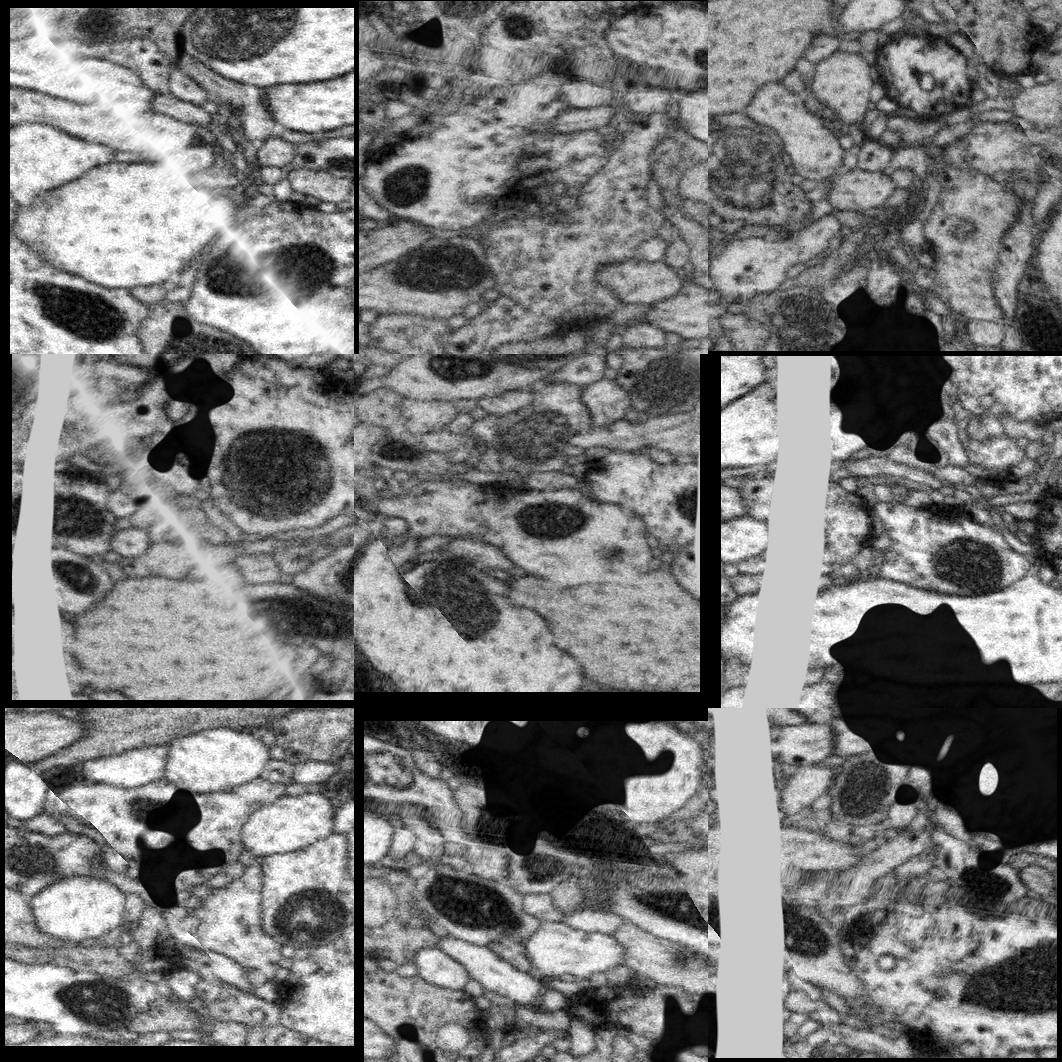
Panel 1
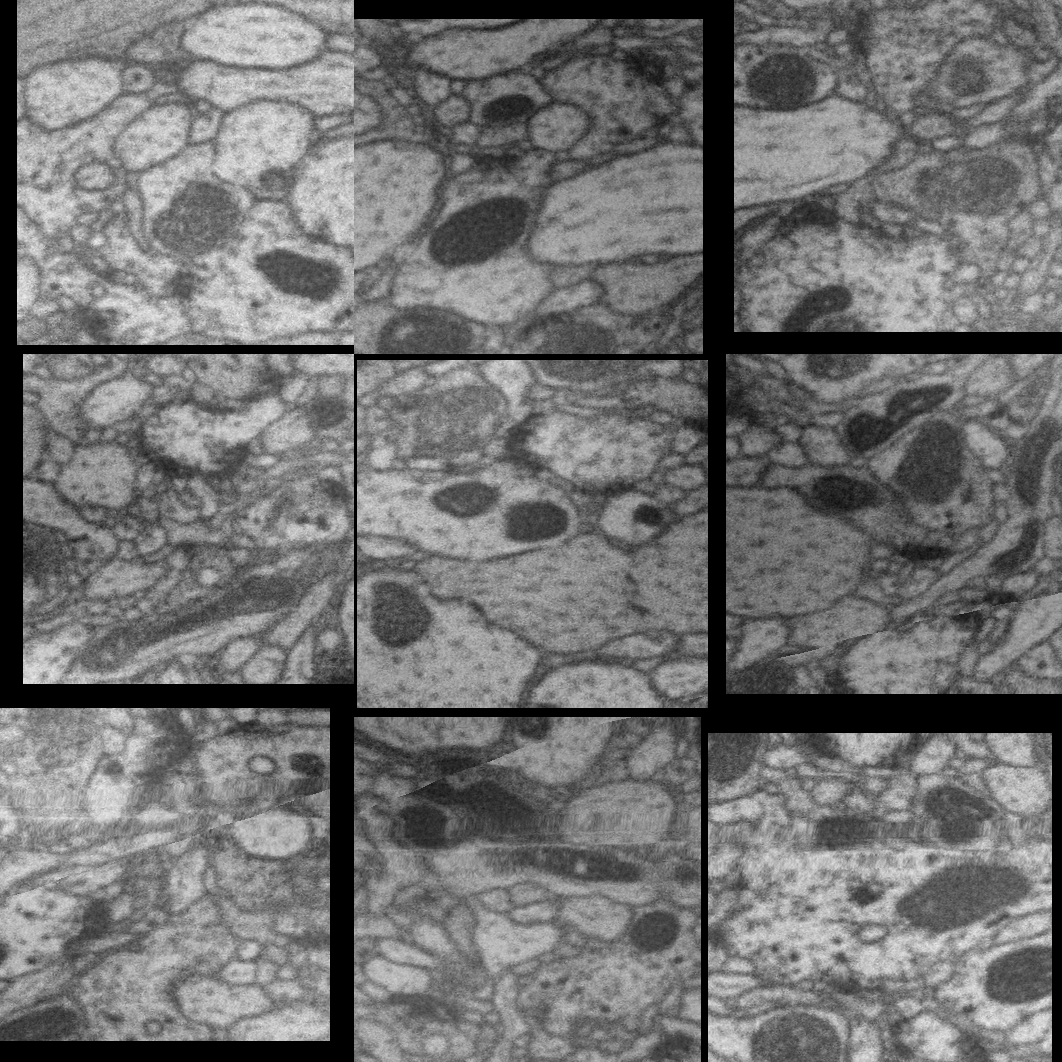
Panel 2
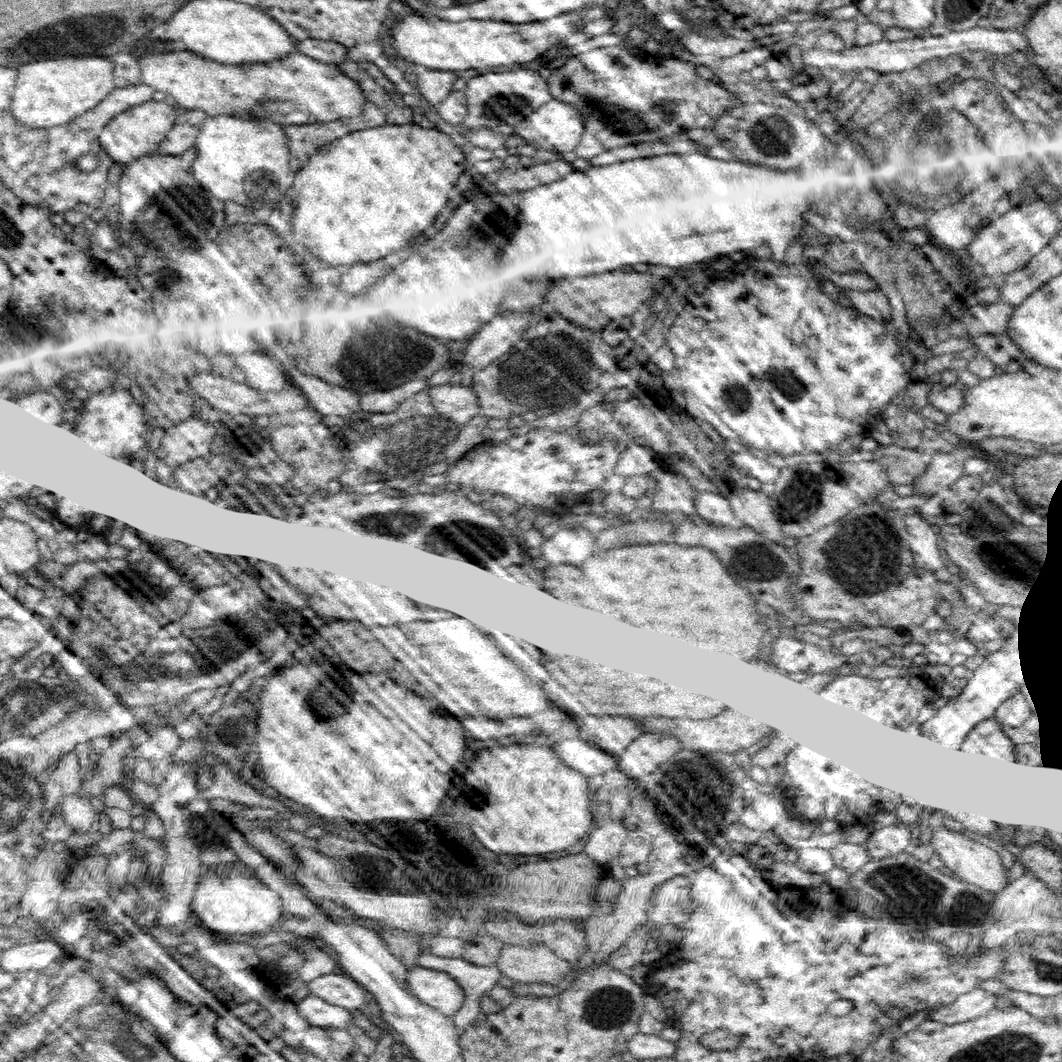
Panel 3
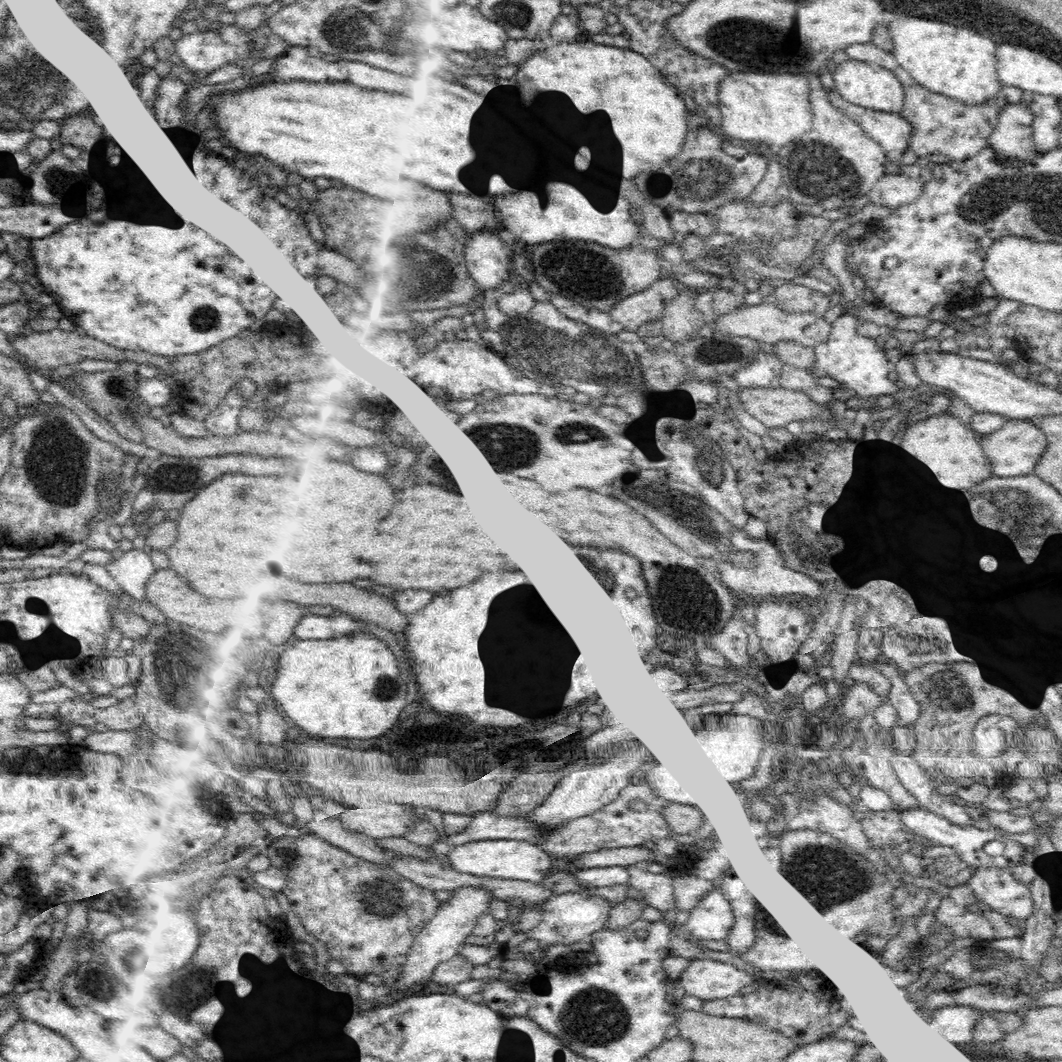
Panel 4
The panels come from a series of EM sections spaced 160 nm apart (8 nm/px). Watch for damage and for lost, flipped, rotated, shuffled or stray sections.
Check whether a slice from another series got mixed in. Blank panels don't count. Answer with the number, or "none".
none

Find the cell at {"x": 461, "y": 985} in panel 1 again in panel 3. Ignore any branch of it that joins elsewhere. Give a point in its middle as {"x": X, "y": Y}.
{"x": 319, "y": 1014}

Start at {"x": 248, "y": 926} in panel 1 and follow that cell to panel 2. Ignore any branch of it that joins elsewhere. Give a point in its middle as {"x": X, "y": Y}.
{"x": 154, "y": 271}

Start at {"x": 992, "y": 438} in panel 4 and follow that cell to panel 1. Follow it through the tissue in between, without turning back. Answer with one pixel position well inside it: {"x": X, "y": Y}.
{"x": 813, "y": 153}

